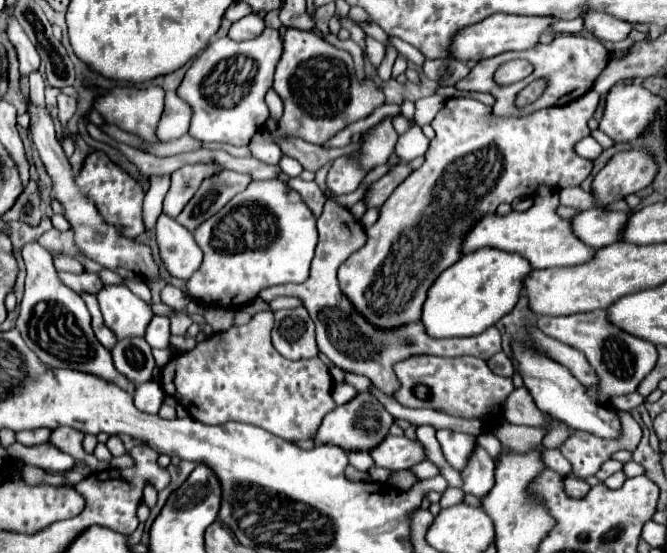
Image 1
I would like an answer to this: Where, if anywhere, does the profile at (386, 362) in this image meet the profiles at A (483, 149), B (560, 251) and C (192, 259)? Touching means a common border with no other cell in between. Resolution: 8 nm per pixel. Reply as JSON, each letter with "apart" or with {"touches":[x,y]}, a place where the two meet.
{"A":{"touches":[351,301]},"B":"apart","C":"apart"}

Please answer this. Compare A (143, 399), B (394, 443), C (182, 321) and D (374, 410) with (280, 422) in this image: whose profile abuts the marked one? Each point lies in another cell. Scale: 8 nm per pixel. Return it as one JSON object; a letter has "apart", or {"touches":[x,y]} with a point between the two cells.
{"A":{"touches":[161,388]},"B":"apart","C":"apart","D":{"touches":[322,419]}}

